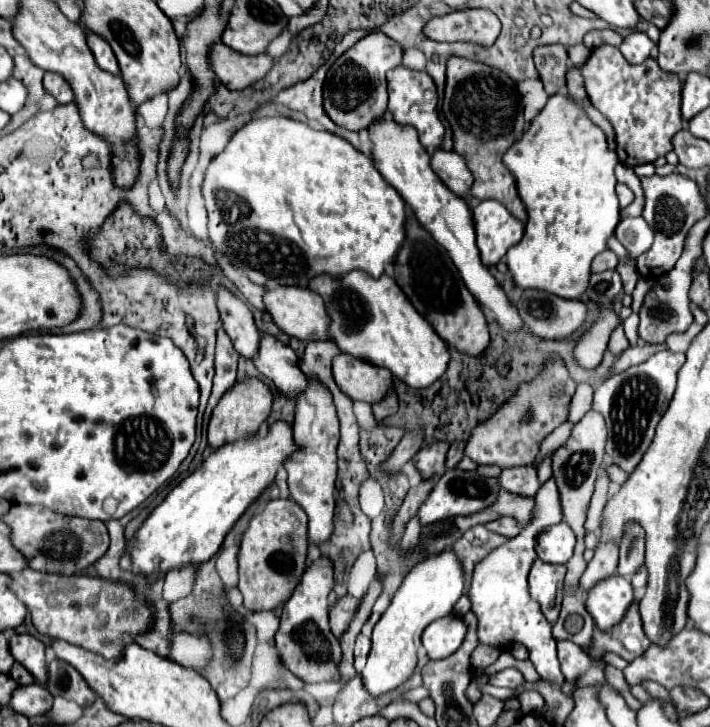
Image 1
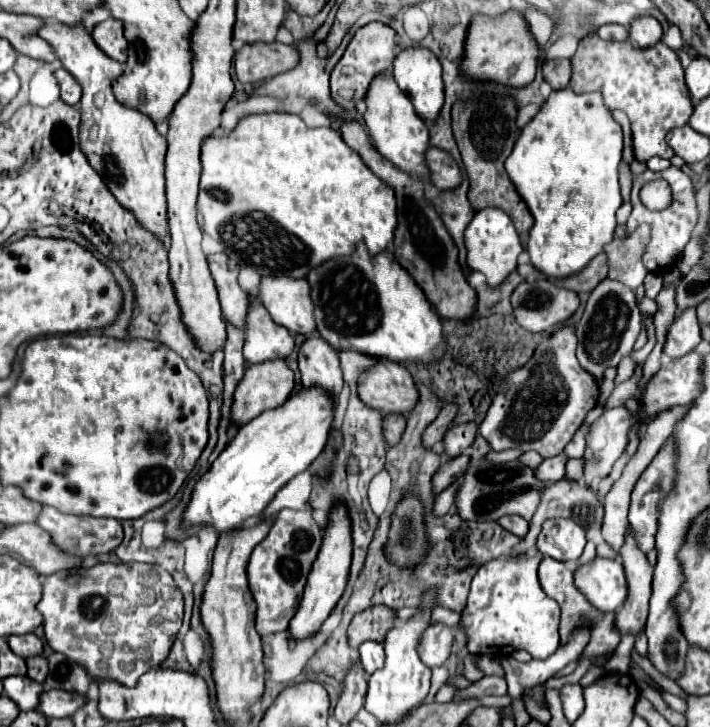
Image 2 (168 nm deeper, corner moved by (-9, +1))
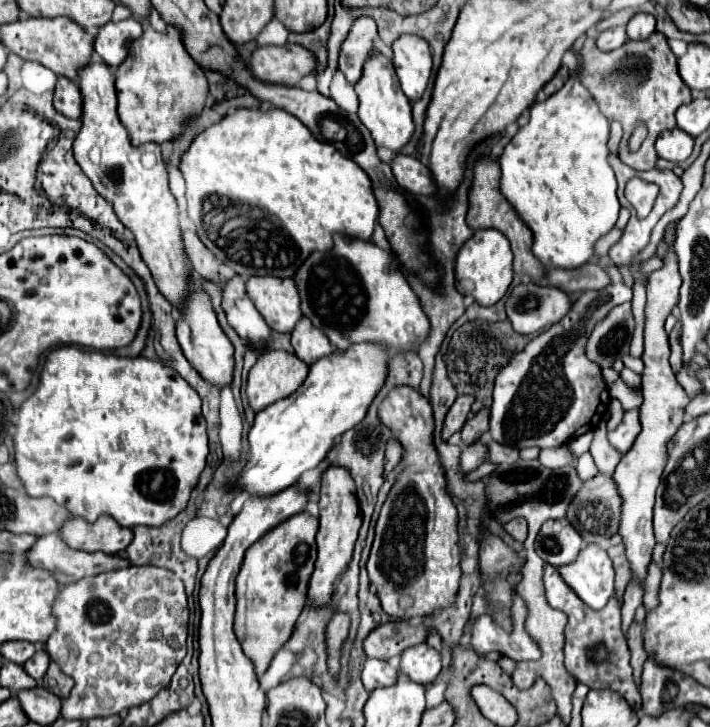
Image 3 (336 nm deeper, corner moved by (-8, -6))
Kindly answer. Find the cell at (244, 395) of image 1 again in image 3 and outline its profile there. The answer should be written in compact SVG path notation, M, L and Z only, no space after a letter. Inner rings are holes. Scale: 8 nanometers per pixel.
M263 351L247 377L249 407L259 413L271 403L289 397L305 381L309 367L293 353Z

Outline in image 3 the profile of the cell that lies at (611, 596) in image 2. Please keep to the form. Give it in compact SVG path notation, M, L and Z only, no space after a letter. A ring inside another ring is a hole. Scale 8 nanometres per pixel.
M599 545L585 547L577 561L559 569L563 581L591 609L603 609L615 593L615 571L607 551Z

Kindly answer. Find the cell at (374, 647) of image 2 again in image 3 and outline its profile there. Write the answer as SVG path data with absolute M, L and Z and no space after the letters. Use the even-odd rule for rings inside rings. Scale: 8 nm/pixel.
M373 657L365 659L361 679L363 679L363 685L367 691L373 691L373 689L385 687L385 685L393 685L395 677L397 677L397 669L391 667L387 661L373 659Z

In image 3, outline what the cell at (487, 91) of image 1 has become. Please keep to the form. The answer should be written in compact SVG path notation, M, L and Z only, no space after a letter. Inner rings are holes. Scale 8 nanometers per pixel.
M483 155L477 159L475 167L473 167L473 183L469 189L469 211L467 211L467 225L477 231L477 229L485 229L485 227L493 227L499 229L511 243L511 251L513 251L513 269L519 273L527 273L533 281L541 281L541 277L545 275L543 265L539 263L539 259L531 253L531 229L521 221L521 217L517 215L517 211L511 207L511 203L501 195L499 191L499 159L491 159L489 155Z

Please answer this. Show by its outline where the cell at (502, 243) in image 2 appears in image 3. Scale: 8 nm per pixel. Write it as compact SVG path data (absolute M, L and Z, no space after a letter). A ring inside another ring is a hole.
M481 229L475 231L469 241L461 247L455 261L455 279L457 291L463 295L475 297L481 305L497 303L509 289L513 281L513 255L507 237L497 229Z

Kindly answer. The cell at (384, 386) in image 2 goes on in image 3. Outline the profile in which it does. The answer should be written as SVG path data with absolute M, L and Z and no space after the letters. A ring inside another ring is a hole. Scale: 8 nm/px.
M399 385L381 401L377 415L405 447L405 473L397 477L383 503L367 571L385 613L409 621L451 605L455 599L461 579L457 509L447 495L445 475L431 439L433 411L429 399L413 387Z

